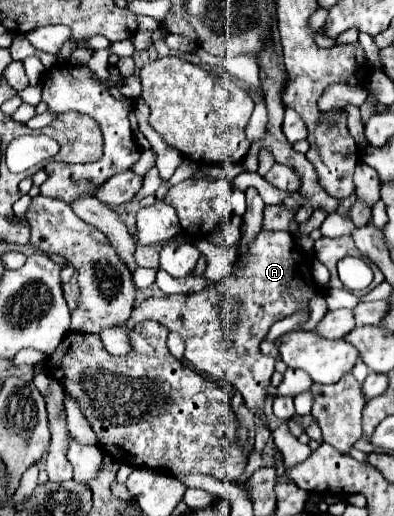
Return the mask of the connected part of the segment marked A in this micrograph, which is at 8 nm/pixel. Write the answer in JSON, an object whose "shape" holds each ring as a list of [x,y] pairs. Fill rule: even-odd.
{"shape":[[[259,232],[255,242],[251,242],[249,246],[249,254],[241,258],[237,266],[233,266],[233,272],[223,282],[197,294],[147,298],[145,302],[135,306],[131,318],[123,326],[101,330],[101,338],[111,354],[123,356],[127,354],[127,350],[131,350],[127,332],[141,320],[155,320],[167,330],[181,334],[181,338],[185,340],[185,360],[189,360],[199,372],[233,385],[243,394],[247,408],[257,414],[257,410],[263,408],[263,402],[267,398],[265,388],[271,382],[271,374],[275,372],[275,358],[265,356],[259,350],[259,344],[277,320],[283,320],[285,316],[291,316],[299,310],[309,313],[308,302],[316,295],[318,290],[311,269],[300,254],[293,234]],[[221,292],[231,292],[243,302],[241,324],[235,332],[225,332],[221,326],[217,304]]]}

